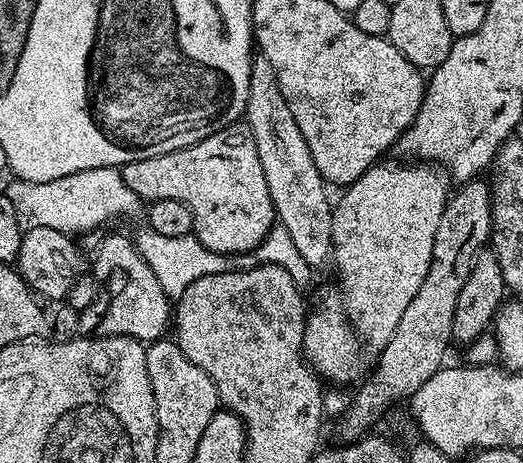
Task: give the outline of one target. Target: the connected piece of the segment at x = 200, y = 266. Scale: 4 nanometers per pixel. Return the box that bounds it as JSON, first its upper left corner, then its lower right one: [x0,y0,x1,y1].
[133,226,313,302]

